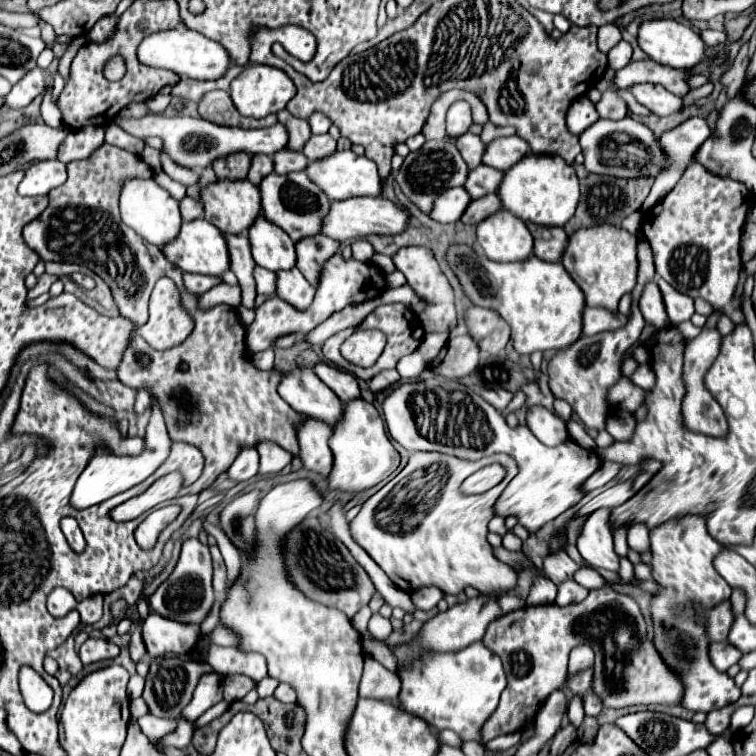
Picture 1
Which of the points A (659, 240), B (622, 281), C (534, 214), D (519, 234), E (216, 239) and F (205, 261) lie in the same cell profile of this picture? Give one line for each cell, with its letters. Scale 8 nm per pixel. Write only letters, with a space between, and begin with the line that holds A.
A
B
C
D
E F

